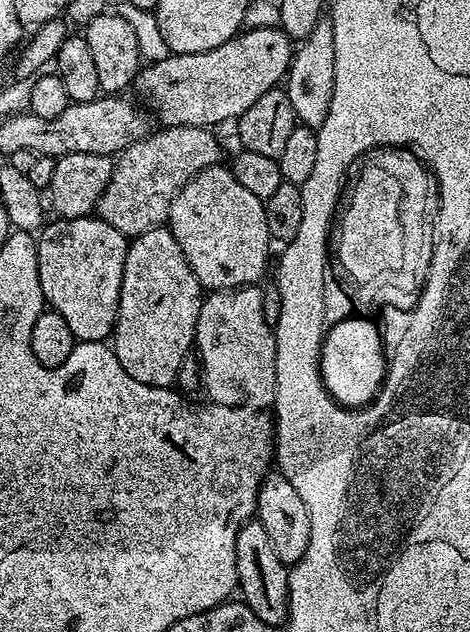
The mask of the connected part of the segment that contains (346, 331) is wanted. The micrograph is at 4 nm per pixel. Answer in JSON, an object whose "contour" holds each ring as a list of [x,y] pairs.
{"contour":[[[359,317],[332,324],[321,345],[320,369],[325,389],[338,404],[352,409],[367,405],[380,392],[385,378],[384,338],[380,328]]]}

